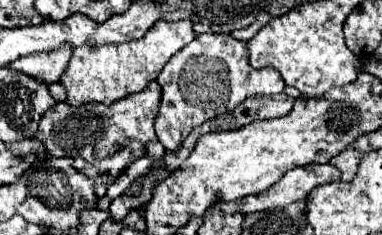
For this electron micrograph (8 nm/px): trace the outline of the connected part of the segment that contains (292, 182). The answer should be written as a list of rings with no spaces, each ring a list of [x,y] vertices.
[[[310,164],[310,166],[300,166],[282,176],[274,186],[270,186],[266,192],[246,196],[234,202],[224,202],[218,200],[218,208],[222,212],[242,212],[242,214],[252,214],[252,212],[262,212],[268,208],[284,208],[292,202],[304,200],[308,192],[316,186],[336,182],[340,180],[340,172],[332,164]]]

